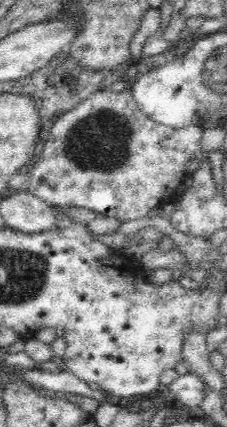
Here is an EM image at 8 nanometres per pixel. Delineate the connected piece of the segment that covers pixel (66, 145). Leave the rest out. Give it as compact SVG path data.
M99 89L59 116L45 142L45 148L35 162L30 177L24 180L26 191L47 204L81 207L121 222L143 218L155 207L168 207L176 198L176 188L188 171L188 162L201 151L204 131L197 126L174 130L149 120L134 102L131 89L114 92Z

